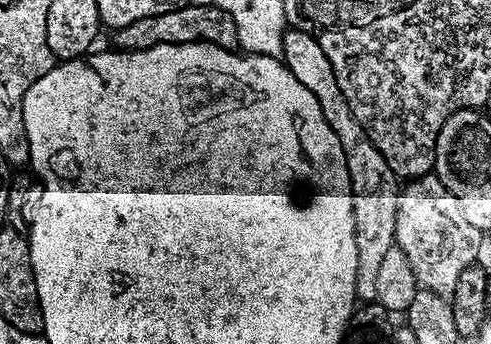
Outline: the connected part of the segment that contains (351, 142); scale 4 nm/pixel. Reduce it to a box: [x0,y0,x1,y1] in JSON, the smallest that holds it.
[281,30,400,304]

